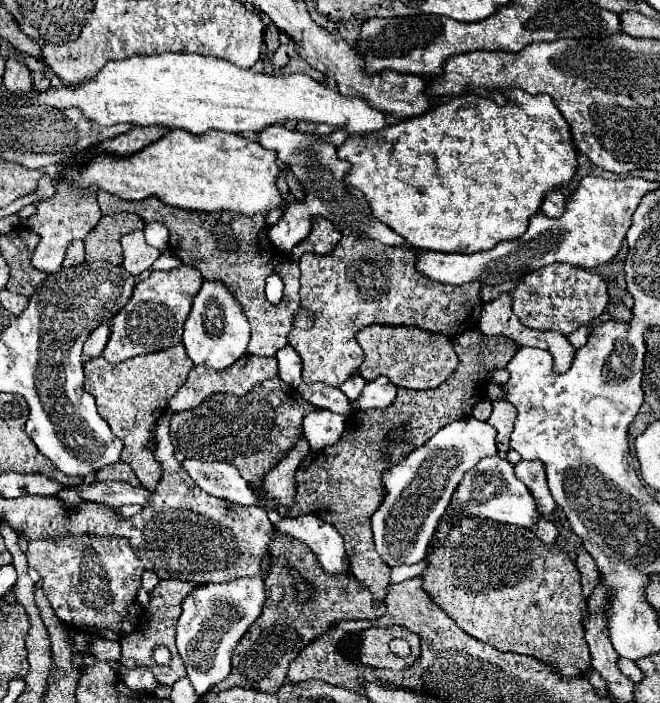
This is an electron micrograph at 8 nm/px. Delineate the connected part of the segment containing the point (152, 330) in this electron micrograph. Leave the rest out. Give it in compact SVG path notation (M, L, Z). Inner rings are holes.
M180 266L168 272L154 270L146 280L138 282L134 294L114 318L112 318L112 334L102 352L108 362L122 362L132 356L160 352L170 346L182 342L184 322L192 308L192 298L198 294L202 286L202 274L192 266Z

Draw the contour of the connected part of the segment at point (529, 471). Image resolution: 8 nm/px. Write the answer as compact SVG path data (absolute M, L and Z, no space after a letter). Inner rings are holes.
M520 460L520 462L514 466L514 470L516 470L516 476L528 486L528 490L530 490L532 496L536 498L538 510L540 510L542 518L552 520L552 518L554 518L552 512L554 512L554 508L556 508L556 502L554 502L552 496L550 496L542 462L538 462L538 460Z

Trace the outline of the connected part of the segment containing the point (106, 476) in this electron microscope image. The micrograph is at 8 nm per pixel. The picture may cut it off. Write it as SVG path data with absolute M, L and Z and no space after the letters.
M116 462L114 466L104 466L102 470L96 472L96 480L100 480L100 482L102 480L124 480L124 482L134 484L134 486L140 484L136 474L132 472L132 468L128 464L124 464L124 462Z

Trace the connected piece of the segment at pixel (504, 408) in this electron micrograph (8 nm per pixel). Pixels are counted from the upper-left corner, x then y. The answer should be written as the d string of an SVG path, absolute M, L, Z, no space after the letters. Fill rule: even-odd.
M504 400L494 402L492 406L494 406L494 410L486 422L496 428L496 432L498 432L496 434L496 446L498 446L498 452L504 456L510 450L508 442L510 442L510 434L512 434L512 424L516 420L516 408Z

